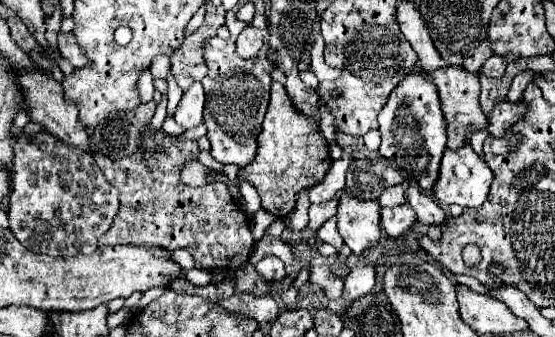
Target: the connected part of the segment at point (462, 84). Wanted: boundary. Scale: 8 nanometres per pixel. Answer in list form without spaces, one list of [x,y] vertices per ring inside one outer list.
[[[448,66],[442,70],[436,70],[432,74],[434,86],[438,90],[440,96],[440,104],[442,104],[442,112],[446,116],[448,122],[448,148],[456,150],[466,146],[470,134],[484,130],[488,126],[488,118],[484,116],[482,108],[480,108],[480,80],[478,74],[470,74],[466,72],[462,66]]]

